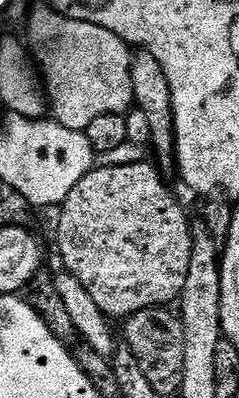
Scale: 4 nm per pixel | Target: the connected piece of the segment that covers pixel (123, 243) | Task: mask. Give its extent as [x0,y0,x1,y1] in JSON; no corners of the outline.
[56,160,193,320]

